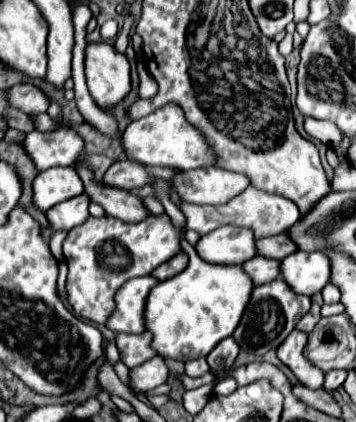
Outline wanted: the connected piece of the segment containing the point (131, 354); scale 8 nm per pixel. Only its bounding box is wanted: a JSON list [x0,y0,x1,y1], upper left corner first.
[117,332,155,368]

